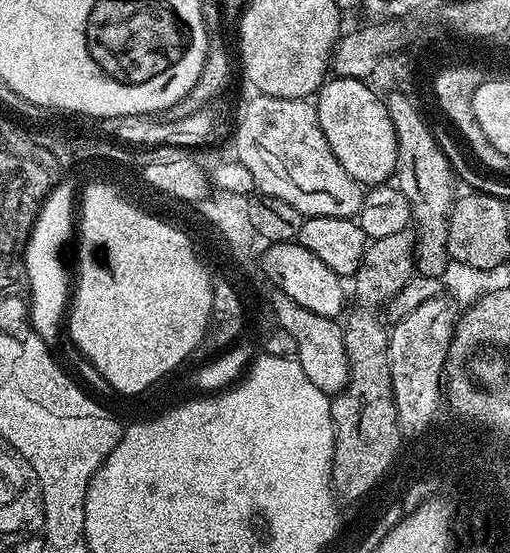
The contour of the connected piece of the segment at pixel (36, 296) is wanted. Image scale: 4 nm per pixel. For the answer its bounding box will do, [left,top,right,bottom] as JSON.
[24,184,76,343]

